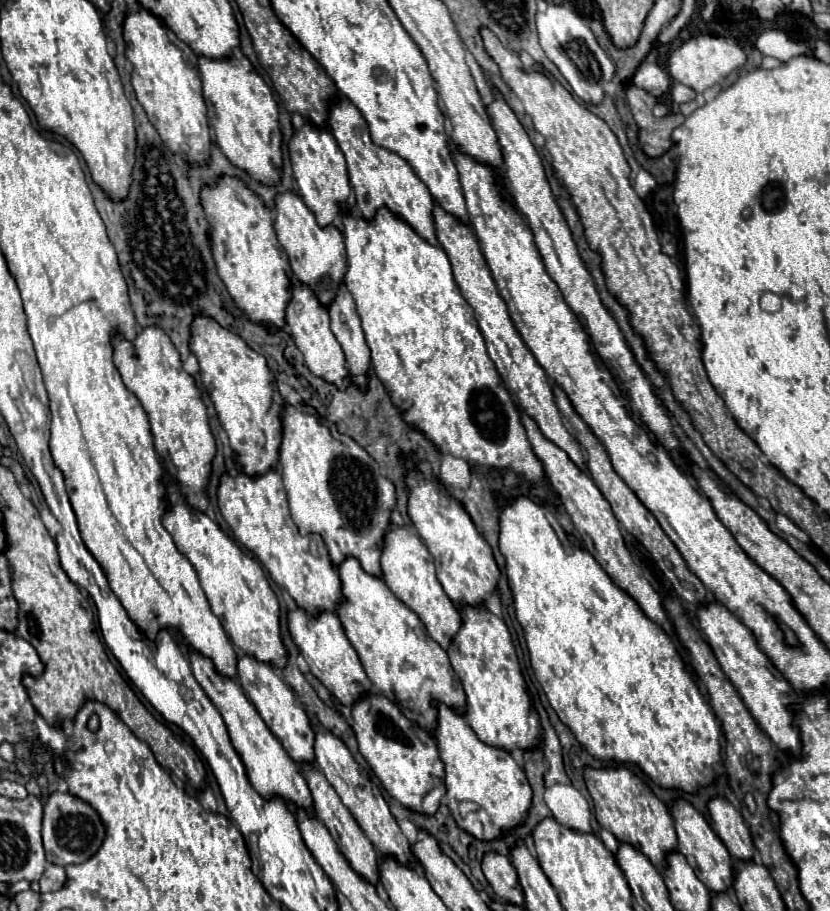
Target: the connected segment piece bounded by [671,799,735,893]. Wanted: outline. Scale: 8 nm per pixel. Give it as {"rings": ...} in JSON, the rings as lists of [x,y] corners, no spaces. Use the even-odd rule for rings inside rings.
{"rings":[[[679,799],[675,803],[675,807],[671,809],[671,813],[675,819],[677,837],[679,837],[679,853],[683,853],[687,857],[687,863],[691,865],[691,869],[695,869],[695,875],[699,877],[699,881],[703,881],[711,893],[727,893],[731,889],[735,871],[733,871],[733,859],[729,855],[727,847],[723,845],[723,841],[711,831],[709,823],[703,819],[703,815],[697,813],[687,801]]]}

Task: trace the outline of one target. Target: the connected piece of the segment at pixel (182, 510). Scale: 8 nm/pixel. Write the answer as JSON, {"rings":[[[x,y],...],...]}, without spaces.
{"rings":[[[167,483],[169,511],[163,517],[165,529],[173,535],[179,551],[191,561],[199,575],[199,583],[211,605],[213,615],[221,621],[233,645],[245,655],[283,669],[287,665],[287,647],[281,639],[279,601],[259,561],[247,555],[231,537],[227,537],[207,515],[191,509],[179,489]]]}

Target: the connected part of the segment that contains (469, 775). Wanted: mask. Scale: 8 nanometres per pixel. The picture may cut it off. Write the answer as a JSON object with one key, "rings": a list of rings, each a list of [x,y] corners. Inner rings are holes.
{"rings":[[[435,703],[439,709],[439,727],[435,731],[435,741],[439,747],[439,755],[445,763],[445,785],[447,785],[447,805],[459,825],[459,829],[467,831],[479,841],[495,841],[503,839],[513,827],[523,825],[527,811],[531,807],[531,787],[523,773],[523,769],[515,763],[511,753],[485,745],[477,739],[467,721],[451,711],[443,703]],[[475,801],[481,805],[479,811],[461,817],[455,803]]]}

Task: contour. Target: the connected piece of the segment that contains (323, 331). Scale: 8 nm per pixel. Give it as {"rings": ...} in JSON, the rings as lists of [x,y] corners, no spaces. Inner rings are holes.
{"rings":[[[297,283],[291,293],[293,293],[293,297],[287,307],[287,331],[291,333],[295,345],[301,349],[307,367],[311,369],[311,373],[315,373],[317,377],[323,377],[327,383],[335,385],[337,389],[347,389],[351,379],[349,379],[349,371],[347,371],[347,363],[345,363],[341,345],[337,343],[335,335],[329,329],[327,309],[317,301],[317,297],[311,293],[311,289],[303,283]]]}

